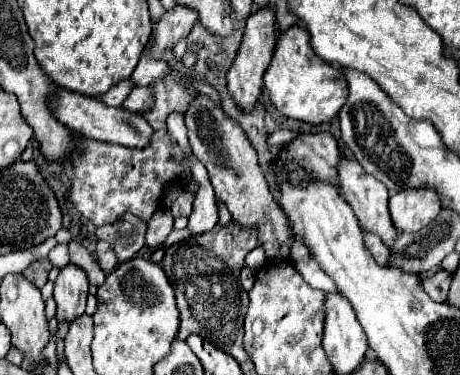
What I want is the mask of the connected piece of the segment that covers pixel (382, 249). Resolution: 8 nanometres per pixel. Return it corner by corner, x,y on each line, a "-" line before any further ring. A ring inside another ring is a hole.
365,234
365,246
369,248
369,252
371,252
371,256
375,258
375,262
379,264
379,266
387,266
387,262
389,262
389,248
381,242
381,238
379,236
373,236
373,234

